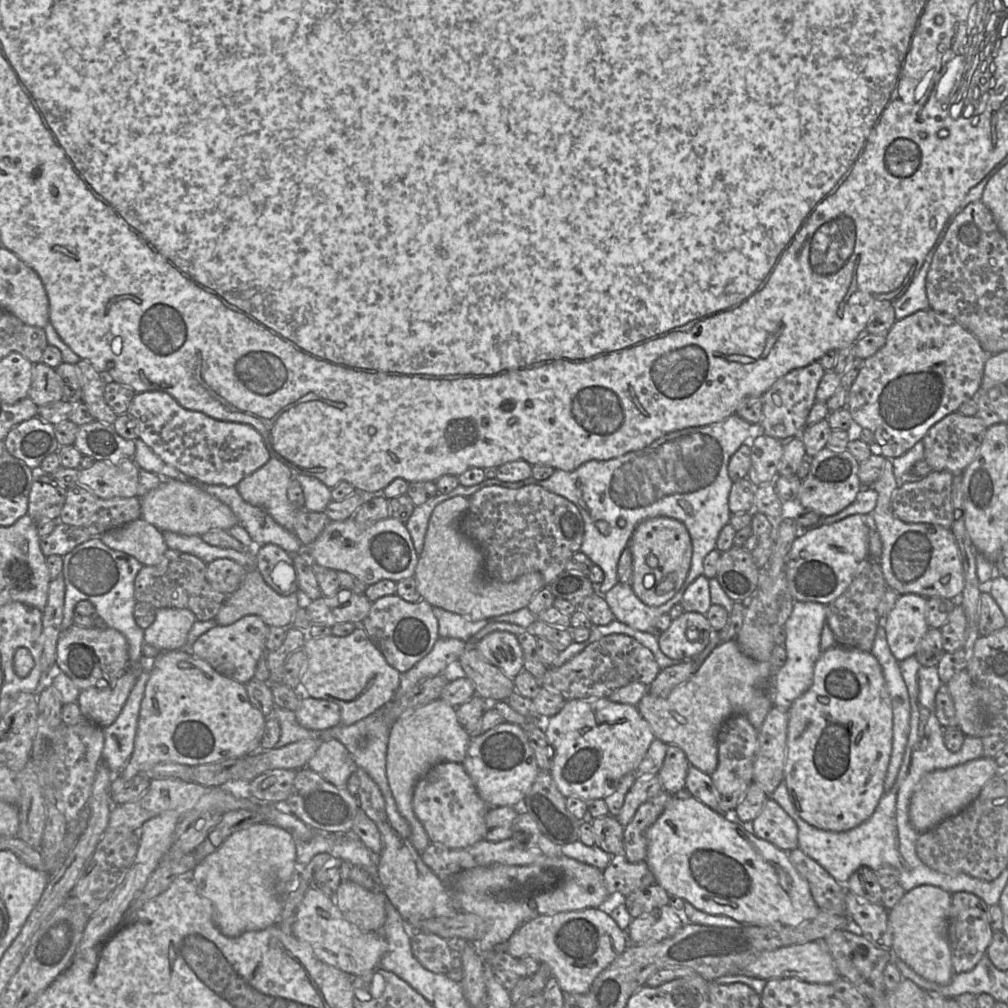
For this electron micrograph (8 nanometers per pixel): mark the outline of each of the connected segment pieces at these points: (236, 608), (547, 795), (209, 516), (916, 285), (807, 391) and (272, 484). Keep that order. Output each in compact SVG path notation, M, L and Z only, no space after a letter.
M247 568L246 575L239 588L227 596L214 620L218 625L229 625L246 615L259 616L266 625L288 628L292 625L294 615L305 600L299 592L290 595L280 595L275 592L263 579L256 568Z
M539 770L526 797L514 809L528 813L551 842L559 846L580 840L581 821L566 807L566 797L559 791L550 771Z
M162 478L156 488L140 498L140 502L140 518L162 532L201 536L212 529L228 531L238 524L238 519L229 506L195 486L171 478Z
M937 249L928 251L918 274L905 293L893 303L896 320L902 320L917 311L930 308L926 294L926 276L936 251Z
M813 362L808 366L794 369L776 380L762 395L763 414L756 430L781 441L799 436L806 427L808 414L816 401L817 387L825 372L819 362Z
M270 458L237 485L241 497L249 504L265 510L279 525L294 533L296 510L288 500L287 489L293 479L291 469Z

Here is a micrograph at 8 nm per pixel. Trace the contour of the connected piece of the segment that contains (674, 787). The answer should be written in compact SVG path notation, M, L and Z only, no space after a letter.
M668 745L663 765L658 772L663 789L673 796L683 796L689 766L683 750L676 745Z

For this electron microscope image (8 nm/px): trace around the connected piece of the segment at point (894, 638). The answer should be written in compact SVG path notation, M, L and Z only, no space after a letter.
M918 594L900 595L882 620L889 648L898 662L915 655L930 626L926 619L927 598Z

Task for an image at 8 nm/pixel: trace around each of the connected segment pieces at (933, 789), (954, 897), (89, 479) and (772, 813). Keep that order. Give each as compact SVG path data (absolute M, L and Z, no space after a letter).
M983 756L954 767L928 772L917 784L911 797L909 819L912 826L922 833L960 813L978 797L987 781L1000 773L1000 770L994 758Z
M970 892L951 894L951 905L948 914L947 937L951 950L951 962L955 973L968 972L987 954L987 948L993 937L989 924L989 906Z
M95 461L88 469L80 469L78 484L102 499L136 496L139 482L139 467L134 461L113 464Z
M771 797L752 821L750 829L758 838L771 842L785 852L798 848L796 822Z

